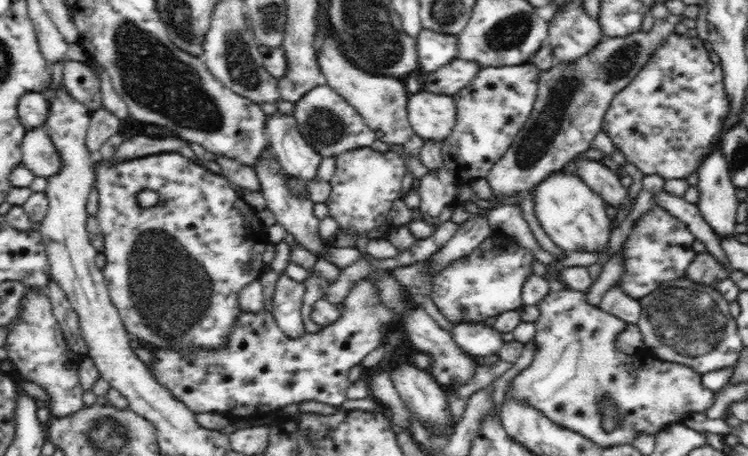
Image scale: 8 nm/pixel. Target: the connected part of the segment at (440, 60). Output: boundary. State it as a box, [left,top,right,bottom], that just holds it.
[417,29,458,72]

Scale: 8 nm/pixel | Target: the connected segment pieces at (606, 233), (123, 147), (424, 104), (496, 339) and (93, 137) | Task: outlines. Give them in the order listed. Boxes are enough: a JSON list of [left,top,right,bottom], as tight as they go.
[[533,172,610,254],[110,135,199,163],[408,90,456,144],[450,322,504,358],[85,108,120,155]]

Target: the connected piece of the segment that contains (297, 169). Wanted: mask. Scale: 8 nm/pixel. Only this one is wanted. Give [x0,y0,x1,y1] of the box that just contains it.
[264,113,323,181]

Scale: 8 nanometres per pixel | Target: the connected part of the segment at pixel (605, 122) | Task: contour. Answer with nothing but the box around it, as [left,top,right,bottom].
[601,34,731,180]

